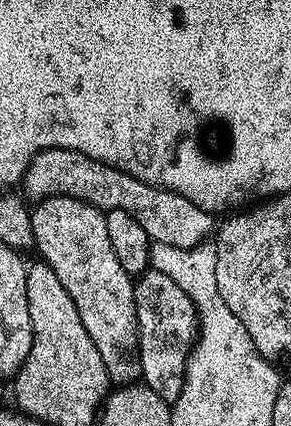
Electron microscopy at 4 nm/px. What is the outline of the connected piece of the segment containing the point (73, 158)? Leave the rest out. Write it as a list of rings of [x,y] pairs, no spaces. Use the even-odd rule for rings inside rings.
[[[48,149],[36,153],[23,178],[24,189],[24,196],[33,203],[45,197],[74,197],[102,211],[127,211],[127,215],[131,215],[131,219],[136,219],[143,226],[143,231],[147,231],[150,242],[167,243],[167,247],[190,249],[208,242],[215,229],[214,214],[195,207],[191,199],[183,199],[183,195],[175,191],[143,183],[115,167],[107,167],[107,163],[99,163],[70,149]]]

